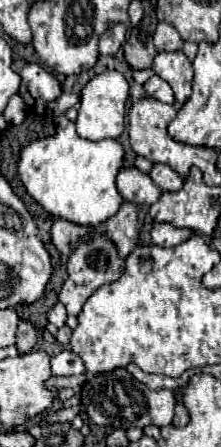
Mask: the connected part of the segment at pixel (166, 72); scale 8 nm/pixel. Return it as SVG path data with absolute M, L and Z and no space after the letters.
M182 51L158 53L154 57L152 69L156 71L156 75L170 83L176 97L176 107L182 107L190 97L192 87L192 63L188 61L188 57Z

